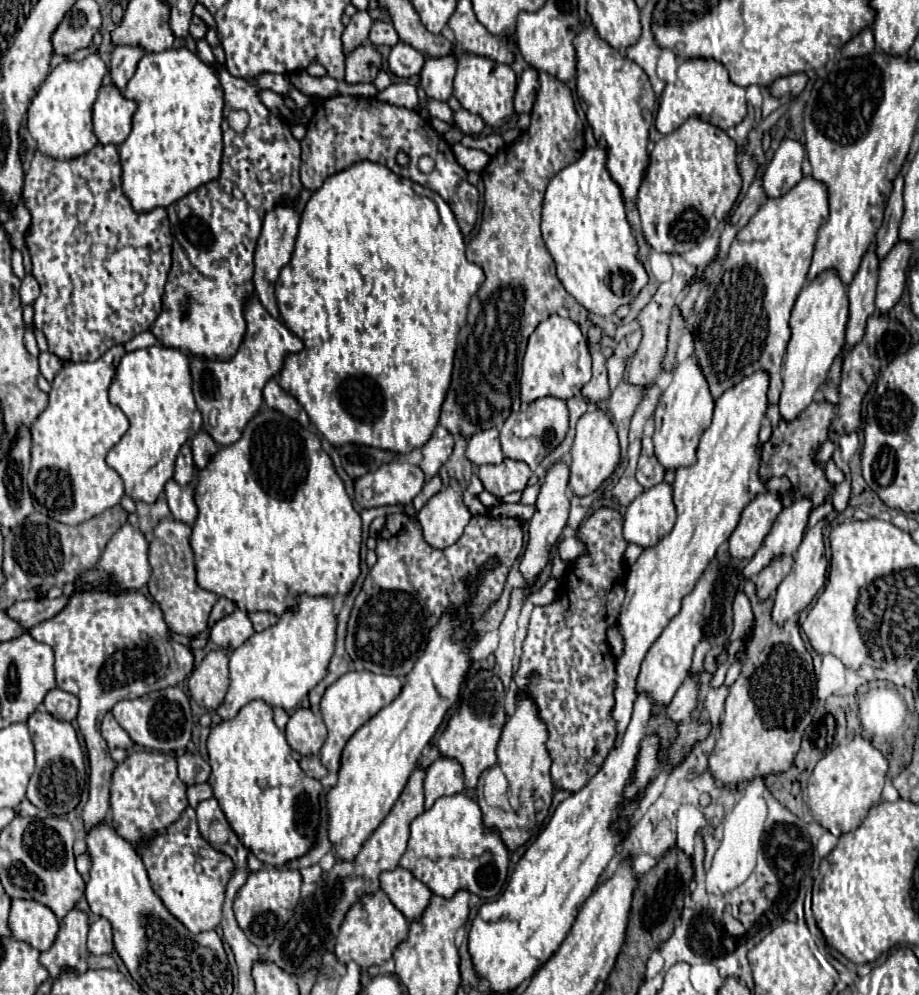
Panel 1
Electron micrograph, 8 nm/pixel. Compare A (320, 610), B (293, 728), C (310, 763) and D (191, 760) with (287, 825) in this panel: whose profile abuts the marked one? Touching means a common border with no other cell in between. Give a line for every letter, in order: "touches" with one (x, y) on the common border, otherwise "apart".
A: touches (246, 704)
B: touches (287, 740)
C: touches (307, 774)
D: touches (210, 769)

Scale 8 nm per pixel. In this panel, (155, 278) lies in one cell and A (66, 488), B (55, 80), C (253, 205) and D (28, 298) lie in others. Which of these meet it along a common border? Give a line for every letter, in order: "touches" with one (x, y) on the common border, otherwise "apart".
A: touches (99, 357)
B: touches (67, 159)
C: touches (163, 289)
D: touches (39, 287)

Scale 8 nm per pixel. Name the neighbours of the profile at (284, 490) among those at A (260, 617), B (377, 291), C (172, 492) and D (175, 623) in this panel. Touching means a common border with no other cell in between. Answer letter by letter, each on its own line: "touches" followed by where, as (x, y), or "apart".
A: touches (264, 610)
B: touches (318, 434)
C: touches (195, 505)
D: touches (195, 567)

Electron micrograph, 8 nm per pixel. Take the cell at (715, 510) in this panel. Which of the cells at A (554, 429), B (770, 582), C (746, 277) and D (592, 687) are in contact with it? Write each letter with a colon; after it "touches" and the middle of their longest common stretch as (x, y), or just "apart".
A: apart
B: apart
C: touches (748, 376)
D: touches (612, 703)

